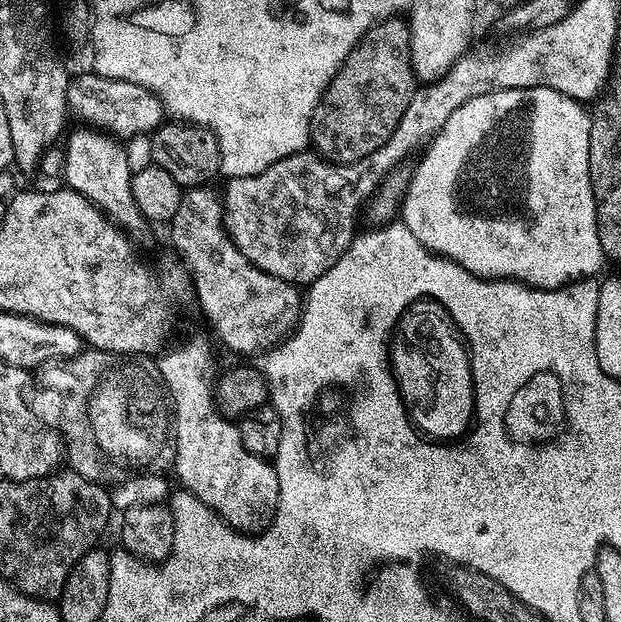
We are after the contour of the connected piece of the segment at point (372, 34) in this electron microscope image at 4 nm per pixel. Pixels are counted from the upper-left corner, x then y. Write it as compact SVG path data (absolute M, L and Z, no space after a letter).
M402 17L379 19L363 33L361 41L348 53L336 77L332 77L332 81L320 97L310 122L310 143L313 150L332 163L349 165L366 159L372 153L376 153L376 149L383 147L388 137L392 137L392 133L396 133L396 125L400 125L400 117L404 117L404 109L408 109L408 101L412 101L415 90L409 22Z

